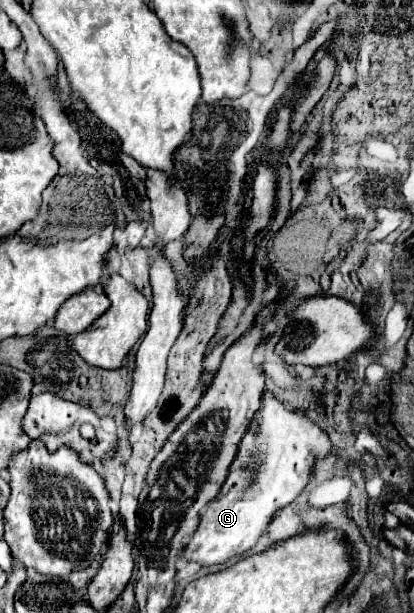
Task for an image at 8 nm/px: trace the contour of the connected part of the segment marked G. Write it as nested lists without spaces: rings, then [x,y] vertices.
[[[265,392],[261,408],[241,438],[227,480],[217,498],[201,512],[199,528],[187,540],[183,558],[199,562],[201,566],[211,566],[253,548],[273,516],[305,490],[315,462],[325,460],[331,450],[333,444],[319,424],[315,424],[303,410],[291,408],[289,402]]]

